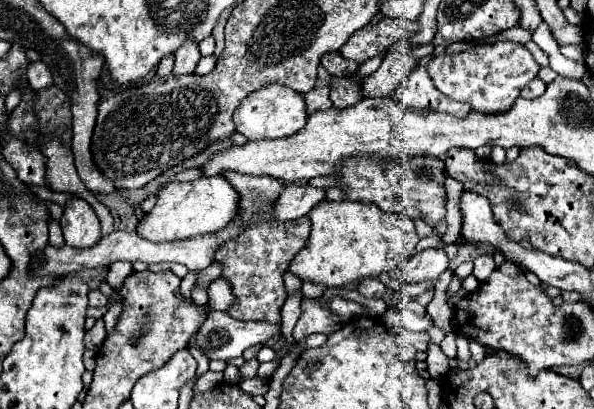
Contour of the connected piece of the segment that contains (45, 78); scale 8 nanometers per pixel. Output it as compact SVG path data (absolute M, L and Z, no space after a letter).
M42 61L28 63L28 67L26 67L26 79L28 79L28 83L30 83L30 87L32 87L34 91L40 91L40 89L52 85L50 69L48 69Z

